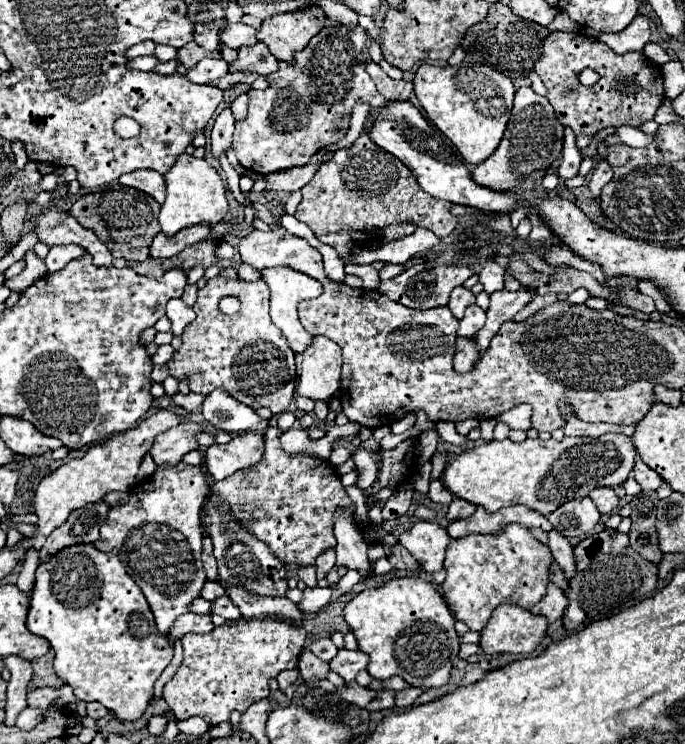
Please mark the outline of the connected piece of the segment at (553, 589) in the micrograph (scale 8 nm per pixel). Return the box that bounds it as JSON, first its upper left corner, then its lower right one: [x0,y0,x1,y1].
[530,582,568,622]

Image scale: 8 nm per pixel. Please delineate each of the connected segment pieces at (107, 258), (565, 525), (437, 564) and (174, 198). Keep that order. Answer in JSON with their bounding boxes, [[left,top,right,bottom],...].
[[34,206,112,266],[548,496,600,540],[400,522,450,572],[160,154,228,238]]

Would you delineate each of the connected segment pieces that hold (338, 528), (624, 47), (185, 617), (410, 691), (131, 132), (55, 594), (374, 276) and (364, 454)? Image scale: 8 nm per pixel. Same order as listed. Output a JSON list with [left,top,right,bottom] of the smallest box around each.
[[334,510,370,578],[584,16,650,54],[170,614,214,640],[396,688,424,708],[114,116,140,138],[26,546,174,722],[345,265,380,290],[352,448,380,490]]

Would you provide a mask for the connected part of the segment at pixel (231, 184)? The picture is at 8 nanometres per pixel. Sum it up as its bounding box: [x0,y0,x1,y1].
[219,155,251,206]

